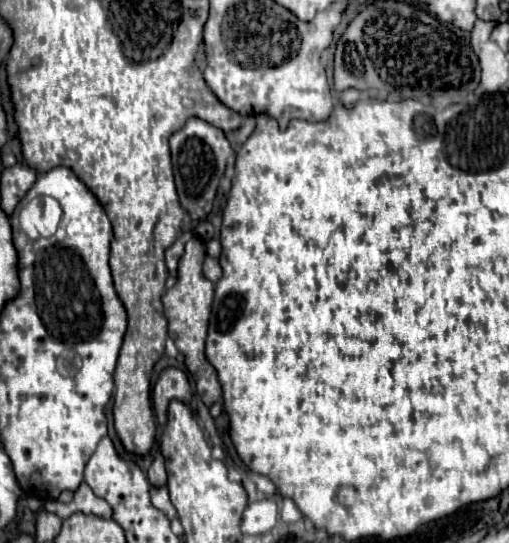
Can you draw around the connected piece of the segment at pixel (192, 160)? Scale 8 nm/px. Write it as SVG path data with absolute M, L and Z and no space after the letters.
M197 117L189 119L177 133L173 133L169 139L169 145L171 145L179 203L191 215L193 221L201 221L209 215L213 207L213 199L219 187L219 177L225 173L225 163L227 163L227 157L231 155L231 145L225 139L221 129Z

